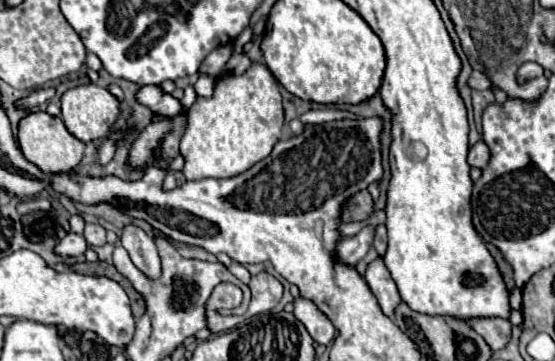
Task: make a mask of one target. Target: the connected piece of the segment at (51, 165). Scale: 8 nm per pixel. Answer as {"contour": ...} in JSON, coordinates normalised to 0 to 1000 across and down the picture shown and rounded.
{"contour":[[[56,310],[45,327],[38,327],[31,388],[34,388],[41,432],[81,476],[132,471],[146,449],[150,416],[153,416],[153,399],[146,388],[139,388],[132,371],[124,371],[114,332],[103,321],[92,321],[85,310]]]}

